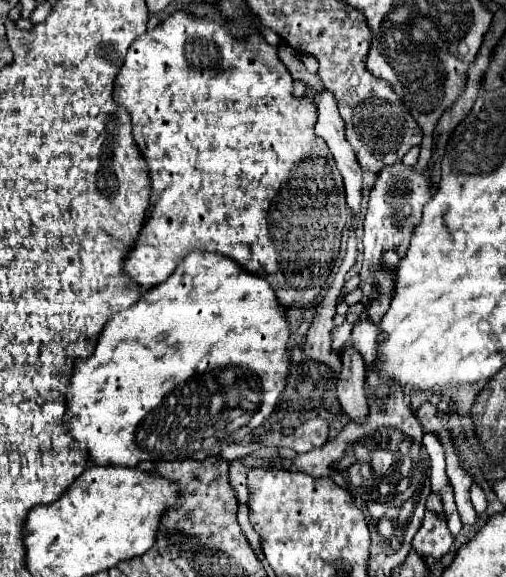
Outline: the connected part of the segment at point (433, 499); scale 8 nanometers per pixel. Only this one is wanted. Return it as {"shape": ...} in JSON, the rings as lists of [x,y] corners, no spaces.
{"shape":[[[430,493],[430,495],[428,495],[428,499],[426,499],[426,509],[446,519],[446,513],[444,513],[444,503],[442,503],[442,497],[440,497],[438,493]]]}

